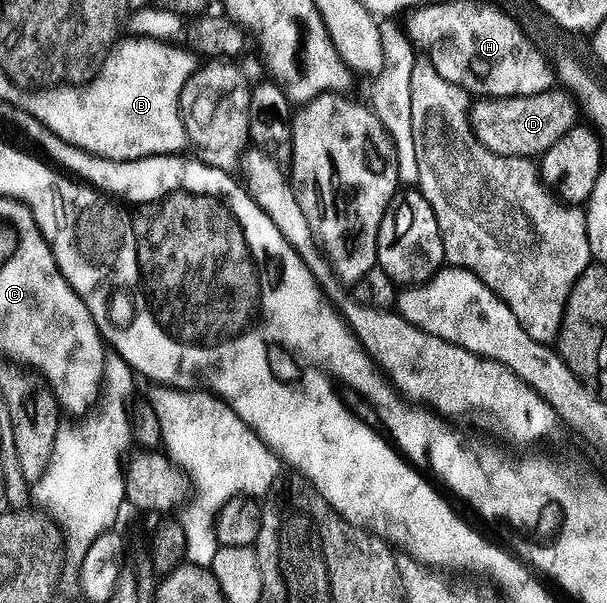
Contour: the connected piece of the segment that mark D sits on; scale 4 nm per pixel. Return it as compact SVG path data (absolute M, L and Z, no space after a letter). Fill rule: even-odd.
M554 88L533 97L502 98L497 104L497 114L497 138L490 141L490 150L503 156L537 158L545 155L576 126L579 109L573 96Z

